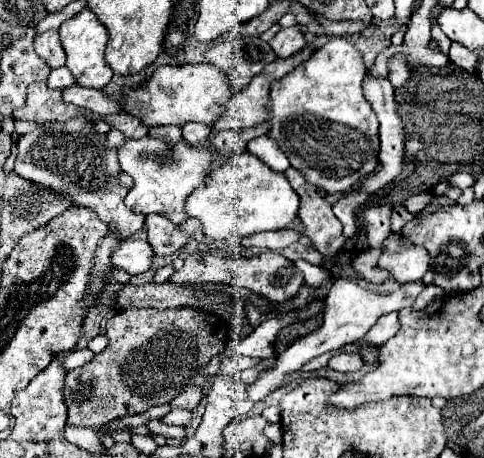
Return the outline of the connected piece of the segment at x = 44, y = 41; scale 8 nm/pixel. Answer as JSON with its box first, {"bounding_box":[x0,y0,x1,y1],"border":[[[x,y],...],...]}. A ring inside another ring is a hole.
{"bounding_box":[34,29,66,67],"border":[[[50,29],[42,35],[36,35],[34,39],[34,49],[36,53],[48,63],[48,67],[62,67],[66,63],[66,53],[60,43],[60,35],[56,29]]]}

